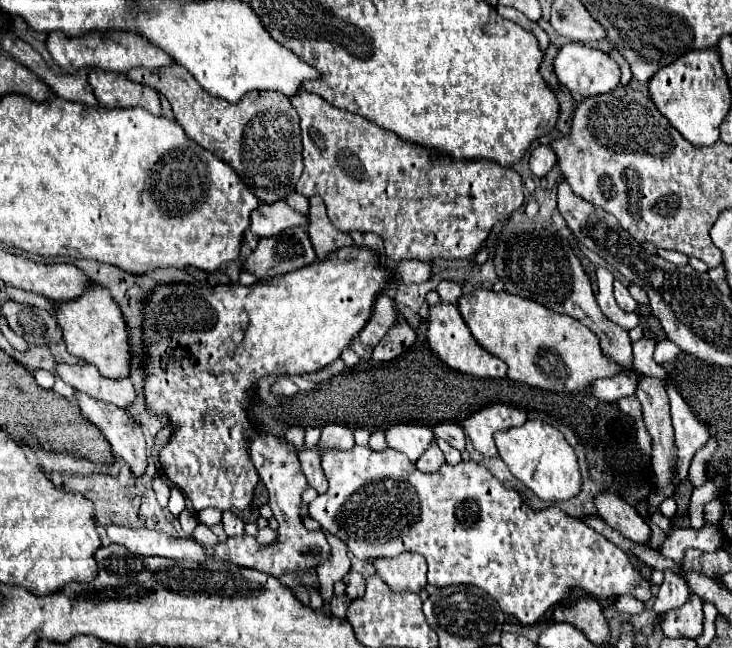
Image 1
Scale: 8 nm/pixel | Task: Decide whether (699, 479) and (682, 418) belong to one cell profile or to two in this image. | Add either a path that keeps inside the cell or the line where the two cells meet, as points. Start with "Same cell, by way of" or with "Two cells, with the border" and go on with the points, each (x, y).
Two cells, with the border (687, 483), (689, 467), (691, 465), (691, 461), (695, 453), (699, 449), (701, 449), (712, 437)

